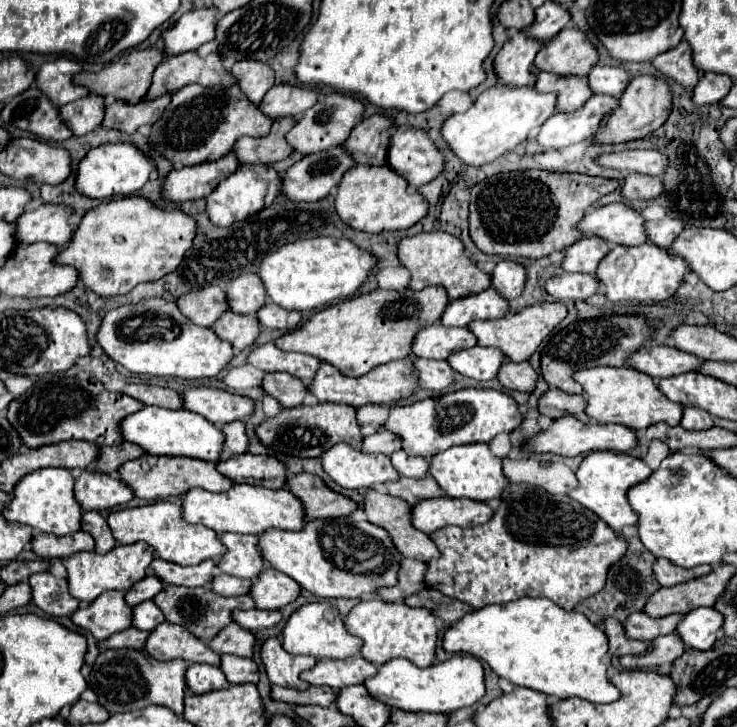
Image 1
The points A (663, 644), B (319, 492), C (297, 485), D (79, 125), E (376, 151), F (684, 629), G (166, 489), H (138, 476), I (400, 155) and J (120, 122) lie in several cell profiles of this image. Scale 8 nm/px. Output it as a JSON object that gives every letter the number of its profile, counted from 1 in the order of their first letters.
{"A":1,"B":2,"C":2,"D":3,"E":4,"F":5,"G":6,"H":6,"I":7,"J":8}

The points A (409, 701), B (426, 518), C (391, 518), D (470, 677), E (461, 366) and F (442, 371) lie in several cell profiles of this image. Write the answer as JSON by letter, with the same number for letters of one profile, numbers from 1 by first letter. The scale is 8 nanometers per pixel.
{"A":1,"B":2,"C":3,"D":1,"E":4,"F":5}

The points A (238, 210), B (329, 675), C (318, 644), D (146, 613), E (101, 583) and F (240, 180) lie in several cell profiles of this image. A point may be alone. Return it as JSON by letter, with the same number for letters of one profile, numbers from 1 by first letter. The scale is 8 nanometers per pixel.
{"A":1,"B":2,"C":3,"D":4,"E":5,"F":1}

